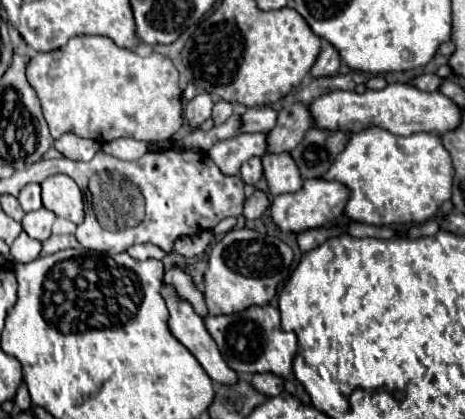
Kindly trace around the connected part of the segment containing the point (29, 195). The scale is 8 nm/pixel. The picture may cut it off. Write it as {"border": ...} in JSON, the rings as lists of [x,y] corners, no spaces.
{"border":[[[28,184],[20,190],[18,194],[18,202],[22,204],[24,212],[32,212],[32,210],[40,210],[42,208],[42,200],[40,200],[40,186],[38,184]]]}

